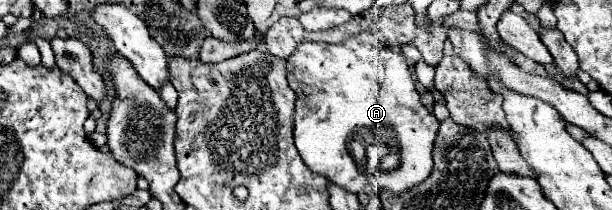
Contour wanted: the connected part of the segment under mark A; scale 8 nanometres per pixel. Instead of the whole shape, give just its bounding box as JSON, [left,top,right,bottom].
[286,32,440,194]

